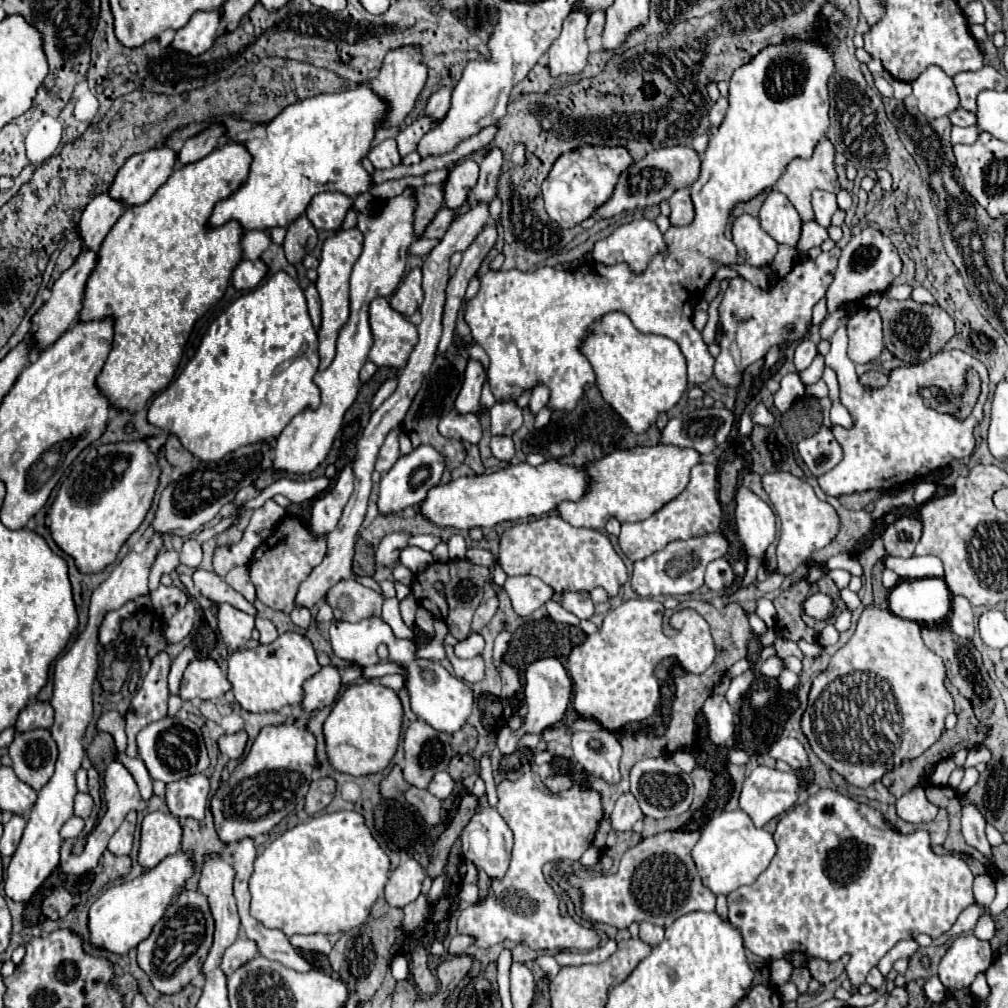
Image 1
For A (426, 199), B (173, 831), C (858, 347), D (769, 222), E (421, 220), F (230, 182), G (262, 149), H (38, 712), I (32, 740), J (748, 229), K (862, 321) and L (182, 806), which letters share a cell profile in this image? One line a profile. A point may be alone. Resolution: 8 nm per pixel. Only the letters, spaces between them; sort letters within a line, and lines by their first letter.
A E
B
C K
D
F
G
H
I
J
L

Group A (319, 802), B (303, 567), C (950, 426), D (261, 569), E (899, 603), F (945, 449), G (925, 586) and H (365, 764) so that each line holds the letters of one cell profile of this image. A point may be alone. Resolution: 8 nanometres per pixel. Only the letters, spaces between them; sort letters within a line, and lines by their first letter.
A
B D
C F
E G
H

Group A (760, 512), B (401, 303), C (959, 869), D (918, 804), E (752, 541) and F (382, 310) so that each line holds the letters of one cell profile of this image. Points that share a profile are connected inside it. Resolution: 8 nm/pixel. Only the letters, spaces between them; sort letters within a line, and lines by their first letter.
A E
B
C
D
F

